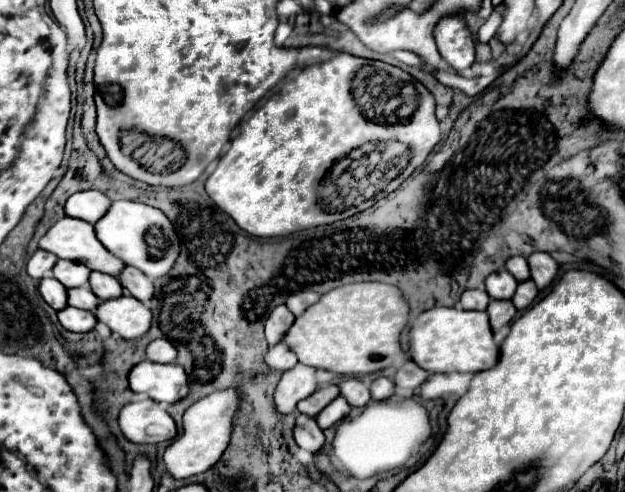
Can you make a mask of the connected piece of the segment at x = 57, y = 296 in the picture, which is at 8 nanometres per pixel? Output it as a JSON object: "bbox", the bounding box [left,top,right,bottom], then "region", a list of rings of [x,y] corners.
{"bbox":[39,277,69,311],"region":[[[53,277],[41,279],[39,291],[41,291],[41,297],[43,297],[55,311],[61,311],[61,309],[65,309],[65,307],[69,305],[67,299],[65,299],[67,287],[61,285],[61,283],[59,283],[57,279],[53,279]]]}

